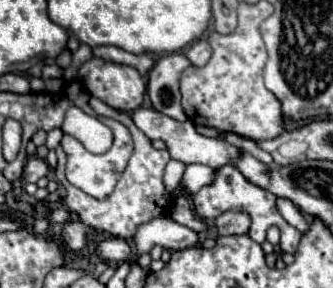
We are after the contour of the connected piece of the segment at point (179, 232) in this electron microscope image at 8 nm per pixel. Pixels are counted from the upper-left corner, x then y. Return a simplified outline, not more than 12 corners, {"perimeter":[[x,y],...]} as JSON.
{"perimeter":[[153,217],[133,237],[137,257],[153,245],[197,247],[199,237],[171,217]]}

